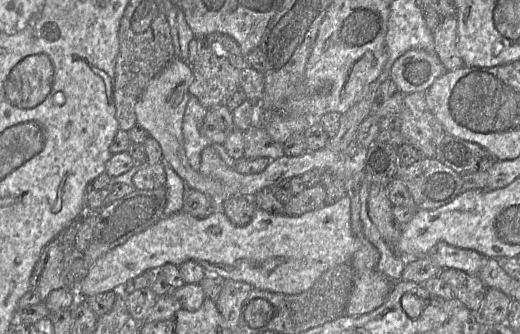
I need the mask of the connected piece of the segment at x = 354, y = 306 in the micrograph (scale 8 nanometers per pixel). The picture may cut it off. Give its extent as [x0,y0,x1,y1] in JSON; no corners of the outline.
[345,269,393,316]

